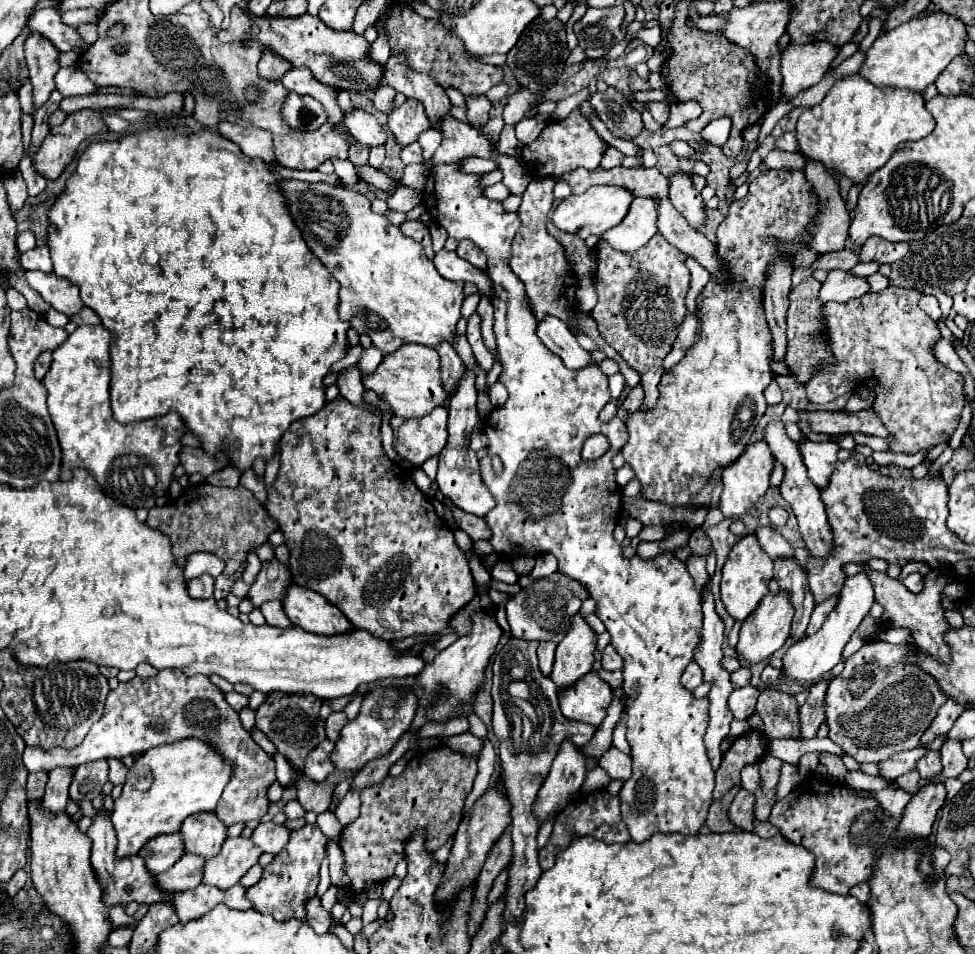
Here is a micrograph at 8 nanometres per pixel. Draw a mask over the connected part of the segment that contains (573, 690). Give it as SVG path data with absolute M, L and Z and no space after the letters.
M588 672L586 678L570 686L570 690L560 692L560 708L564 716L592 726L600 726L604 722L610 702L612 688L608 682L598 678L596 672Z

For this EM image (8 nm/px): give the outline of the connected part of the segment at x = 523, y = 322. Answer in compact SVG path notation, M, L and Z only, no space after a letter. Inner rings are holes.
M442 164L442 166L434 166L430 170L430 176L426 180L426 186L424 186L424 194L422 194L424 204L430 212L430 216L442 226L446 228L448 236L456 238L456 240L464 240L464 238L470 238L480 250L484 250L486 258L488 258L488 276L492 280L492 286L494 286L494 294L496 294L496 300L494 300L494 318L496 318L496 324L494 324L494 334L496 334L496 344L498 344L498 356L500 356L500 362L502 362L502 374L500 374L500 382L508 388L508 400L504 406L500 408L494 408L490 412L490 416L486 418L484 422L484 428L486 428L486 436L488 436L488 454L480 460L480 472L482 472L482 480L484 484L488 486L488 490L492 492L494 500L496 500L496 506L484 516L492 536L490 536L490 544L496 552L508 556L508 558L514 558L514 556L528 556L528 558L536 558L544 552L550 552L558 558L558 572L566 578L572 578L572 580L578 580L590 594L592 600L596 600L596 616L604 622L606 630L610 632L612 636L612 646L618 650L618 654L624 658L624 694L626 694L626 712L628 712L628 722L626 722L626 740L632 748L632 776L624 782L618 798L620 798L620 810L622 810L622 820L624 824L628 826L630 830L630 838L634 842L646 842L652 834L656 832L662 832L662 834L668 834L668 832L680 832L680 834L698 834L706 822L706 814L708 814L708 806L712 802L712 788L714 788L714 770L710 766L710 760L706 756L706 746L702 742L704 738L704 732L706 732L706 700L696 700L692 696L692 692L688 692L682 684L680 684L680 676L684 672L684 668L694 660L694 650L698 646L698 636L702 632L702 608L700 608L700 598L698 598L698 592L694 588L694 580L692 576L688 574L688 568L684 562L680 562L672 552L664 552L652 560L640 560L638 556L626 560L622 558L622 552L620 552L620 544L612 538L612 532L616 528L616 516L620 514L620 508L622 508L622 496L620 496L620 488L614 480L614 468L610 464L612 456L616 452L620 452L620 448L624 446L624 442L628 440L628 432L626 432L626 426L618 420L612 420L612 422L598 422L598 412L602 410L602 406L610 400L610 390L608 390L608 378L606 374L600 370L600 366L594 362L590 364L590 368L582 368L582 372L570 372L570 368L566 368L562 364L562 360L558 360L558 356L554 356L554 352L550 352L542 342L540 338L536 336L536 318L530 314L528 306L524 304L526 300L526 292L524 292L524 284L514 276L514 272L510 272L510 246L512 246L512 238L520 226L520 218L518 214L510 214L502 208L502 204L494 202L494 200L488 200L482 196L482 188L478 186L478 176L476 174L462 174L458 172L458 164ZM602 432L608 442L610 442L610 450L600 456L598 460L582 460L580 452L582 452L582 446L586 442L586 438L590 438L592 434L598 434ZM492 456L500 456L502 464L504 464L504 472L500 476L496 476L492 472L492 466L490 466L490 458Z

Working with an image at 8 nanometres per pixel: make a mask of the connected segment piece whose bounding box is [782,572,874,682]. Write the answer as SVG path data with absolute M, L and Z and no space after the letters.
M858 572L856 576L848 576L840 594L838 594L838 604L836 608L828 614L826 622L822 624L822 628L812 634L812 636L806 636L804 640L800 642L794 642L782 662L784 662L784 670L788 676L796 678L796 680L802 680L802 682L810 682L810 680L816 680L820 678L822 674L830 672L842 658L842 650L846 646L846 642L850 640L852 632L860 626L862 618L870 612L870 606L874 604L874 588L870 584L870 578L866 572Z

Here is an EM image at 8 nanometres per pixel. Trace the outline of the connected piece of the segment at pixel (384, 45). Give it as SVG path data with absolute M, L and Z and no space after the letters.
M380 34L380 36L378 36L378 40L372 44L372 50L368 52L368 56L370 56L370 60L372 60L372 62L386 66L388 58L390 58L390 48L388 48L388 42L386 42L384 34Z

